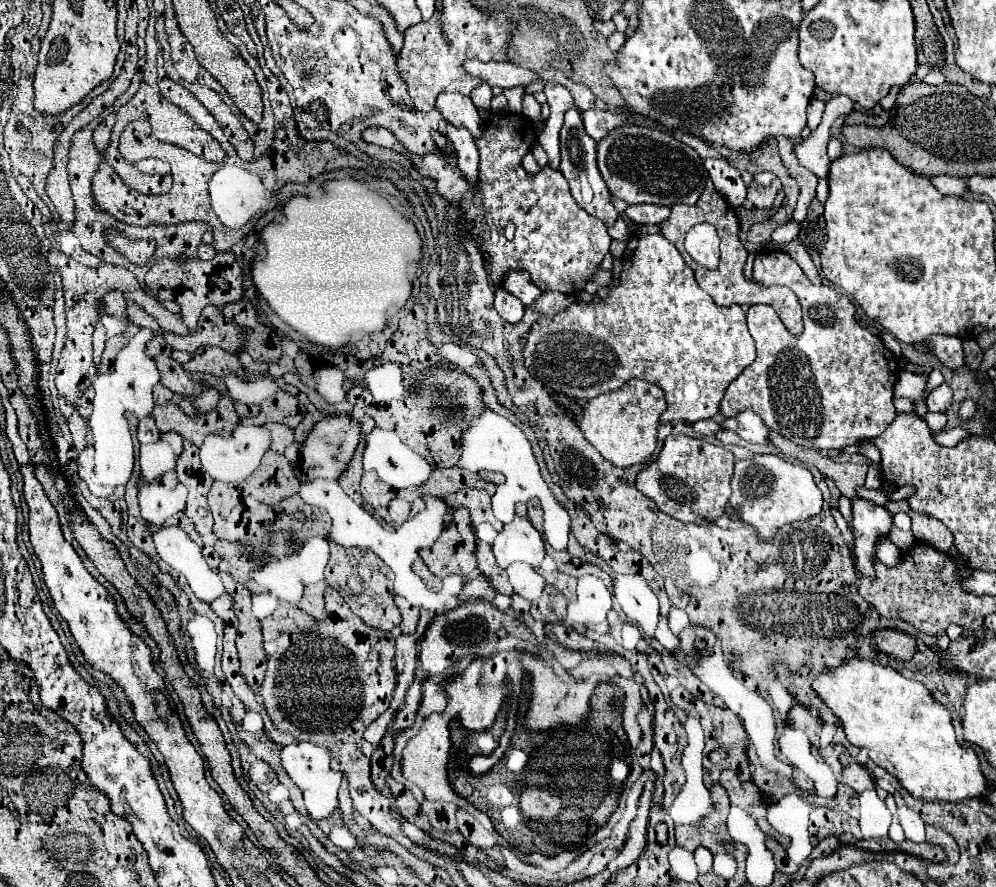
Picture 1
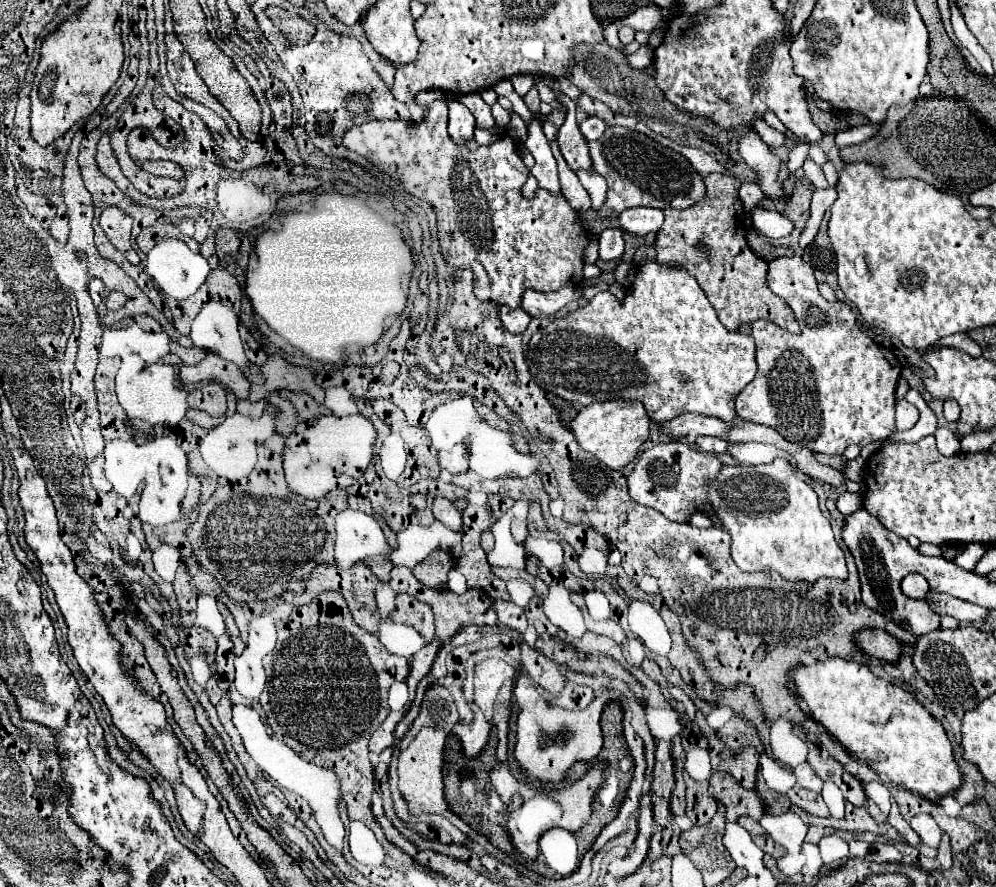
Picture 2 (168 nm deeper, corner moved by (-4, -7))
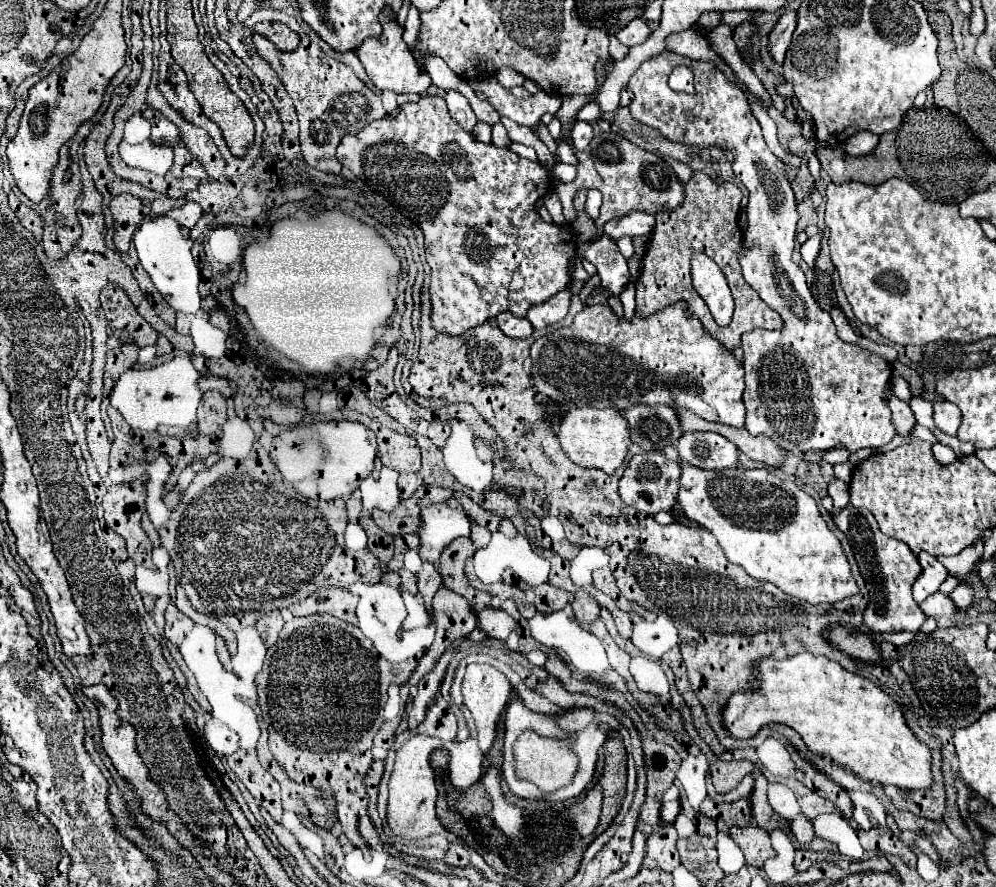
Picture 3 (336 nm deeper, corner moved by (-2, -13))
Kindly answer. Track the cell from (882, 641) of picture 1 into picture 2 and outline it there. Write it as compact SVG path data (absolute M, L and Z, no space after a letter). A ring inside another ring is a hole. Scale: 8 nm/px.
M861 629L855 631L855 643L871 657L875 659L883 659L883 661L897 661L901 655L901 645L899 641L889 635L883 629Z

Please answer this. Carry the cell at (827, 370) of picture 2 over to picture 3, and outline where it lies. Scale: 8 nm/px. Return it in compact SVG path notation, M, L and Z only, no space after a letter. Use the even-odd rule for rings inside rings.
M663 51L661 55L651 57L649 61L645 61L645 63L633 73L633 77L629 79L629 89L631 89L633 95L635 95L633 103L629 105L629 111L631 111L631 115L633 115L637 121L641 121L641 123L645 123L645 125L649 125L649 127L653 127L653 129L659 129L659 131L663 133L663 137L667 137L667 139L671 139L671 141L679 141L679 143L687 143L687 145L699 145L699 147L705 147L705 145L717 145L717 147L721 147L723 153L727 155L727 159L729 159L731 165L733 165L735 177L741 179L743 185L749 189L747 233L745 233L745 239L743 239L743 253L741 253L743 277L745 277L745 281L759 293L759 297L761 297L771 309L775 309L775 311L783 317L785 327L783 327L781 331L755 329L755 331L745 333L743 339L741 339L741 345L743 345L743 351L745 351L745 355L743 355L743 369L745 369L745 393L743 393L743 403L745 403L745 409L747 409L745 429L747 429L751 435L763 433L763 435L771 437L779 447L783 447L783 449L787 449L787 451L803 451L803 453L805 453L805 451L829 451L829 449L835 449L835 447L845 447L847 451L857 451L857 449L863 449L863 447L879 449L879 447L891 443L891 439L897 435L897 429L893 429L893 419L891 419L889 407L887 407L887 403L885 403L885 385L889 385L889 381L891 381L891 365L889 365L883 357L877 357L877 355L873 355L871 351L867 351L867 349L863 349L863 347L859 347L859 345L855 345L855 343L845 343L845 341L841 341L841 339L837 337L837 329L835 329L835 323L833 323L831 315L829 315L827 311L823 311L823 309L815 303L815 299L813 299L813 295L811 295L811 291L809 291L809 287L807 287L807 283L805 283L803 271L791 261L793 241L795 241L795 225L797 225L797 219L799 219L797 201L795 201L793 191L791 191L791 185L789 185L789 181L787 181L785 163L769 151L769 147L767 147L767 143L765 143L765 139L763 139L763 133L761 133L761 125L759 125L759 121L751 115L747 97L741 95L743 91L741 91L741 89L735 89L733 85L729 85L729 83L725 81L723 73L717 71L711 63L707 63L707 61L693 61L693 59L681 57L681 55L677 55L677 53L667 53L667 51ZM681 63L683 63L683 65L689 65L689 67L693 69L693 73L695 73L695 89L697 89L695 95L675 93L675 91L669 89L669 85L667 85L667 77L669 77L671 71L675 69L675 65L681 65Z

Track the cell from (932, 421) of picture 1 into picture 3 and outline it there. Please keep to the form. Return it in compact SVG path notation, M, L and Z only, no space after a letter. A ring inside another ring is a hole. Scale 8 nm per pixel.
M935 443L935 445L933 445L933 455L935 455L935 459L937 459L941 465L949 465L949 463L953 463L953 461L957 459L955 451L953 451L951 447L943 445L943 443Z

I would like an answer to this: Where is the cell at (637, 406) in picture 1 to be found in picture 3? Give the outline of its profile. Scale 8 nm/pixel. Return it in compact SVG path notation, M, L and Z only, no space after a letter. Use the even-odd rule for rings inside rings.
M583 407L583 409L571 409L559 429L559 441L563 445L563 451L569 455L569 459L581 467L595 467L603 469L605 473L617 471L631 445L629 437L629 423L621 417L617 409L595 409L595 407Z

